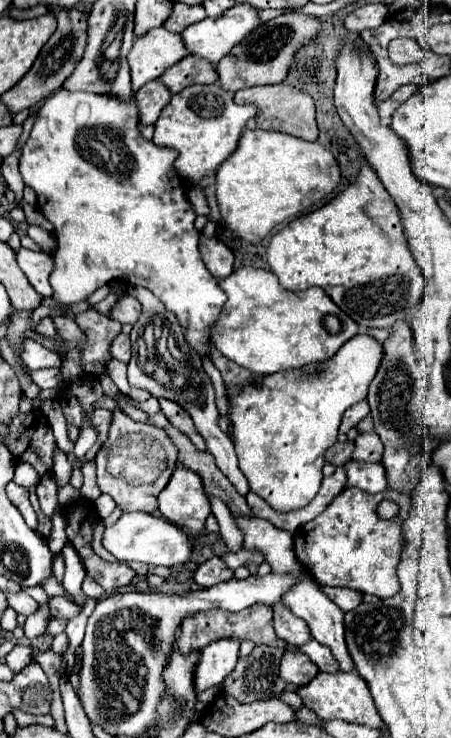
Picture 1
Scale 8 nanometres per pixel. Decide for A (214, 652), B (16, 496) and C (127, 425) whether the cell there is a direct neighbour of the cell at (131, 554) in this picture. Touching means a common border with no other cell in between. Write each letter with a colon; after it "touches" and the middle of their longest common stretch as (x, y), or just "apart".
A: apart
B: apart
C: touches (140, 511)

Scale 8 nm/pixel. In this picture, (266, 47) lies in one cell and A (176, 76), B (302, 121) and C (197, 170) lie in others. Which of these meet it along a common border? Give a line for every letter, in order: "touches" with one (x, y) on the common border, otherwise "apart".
A: touches (216, 72)
B: touches (257, 85)
C: touches (224, 89)

